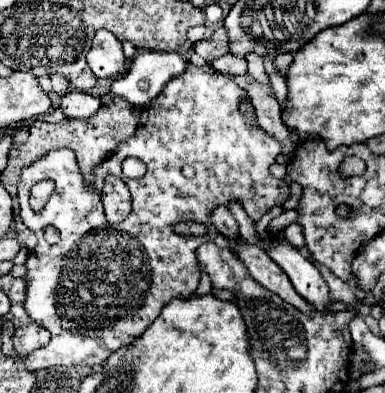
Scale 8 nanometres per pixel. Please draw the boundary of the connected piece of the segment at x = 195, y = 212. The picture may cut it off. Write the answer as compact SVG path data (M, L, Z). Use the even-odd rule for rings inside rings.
M189 64L185 76L179 76L177 80L169 82L163 88L161 96L157 96L157 100L141 108L137 132L133 134L133 138L119 144L117 152L109 156L109 160L97 166L95 184L91 188L83 186L75 154L67 148L53 150L23 170L19 182L21 220L29 230L35 232L39 240L37 248L29 254L25 262L25 312L37 326L43 326L51 332L51 340L47 346L37 348L25 358L21 358L29 372L51 366L99 366L117 348L127 346L131 340L139 338L173 296L191 296L199 284L199 264L195 258L195 250L203 242L213 240L217 234L209 220L209 212L215 206L225 206L231 200L239 200L243 202L243 208L249 218L257 222L267 210L287 200L289 184L269 174L269 166L281 152L281 144L257 124L247 124L241 112L241 104L251 104L251 100L247 92L239 88L229 76L215 72L209 64L203 68L193 68ZM129 156L135 156L145 162L147 172L143 178L129 180L127 176L123 176L121 162ZM107 174L121 176L133 200L131 214L127 216L127 220L117 224L109 224L103 214L99 192ZM47 178L55 182L55 190L45 208L37 214L29 206L29 192L35 182ZM179 220L201 222L207 226L207 234L177 236L171 226ZM49 224L59 230L61 240L57 244L49 244L43 238L43 228Z

